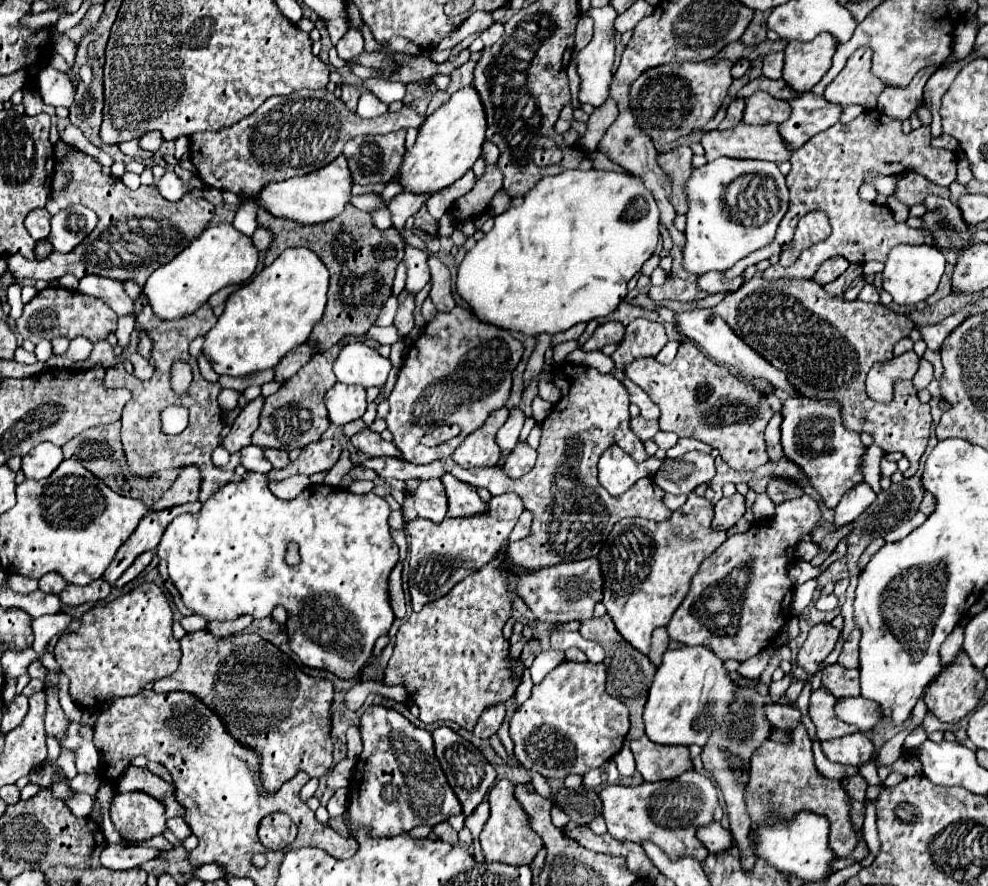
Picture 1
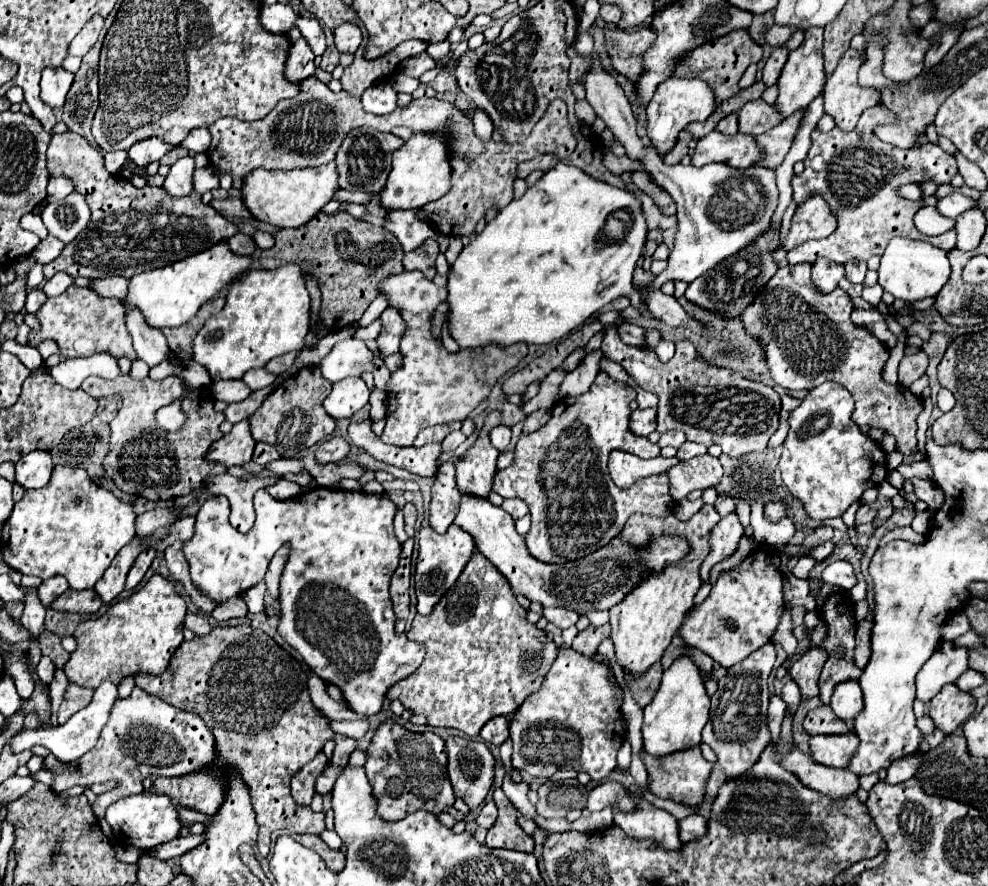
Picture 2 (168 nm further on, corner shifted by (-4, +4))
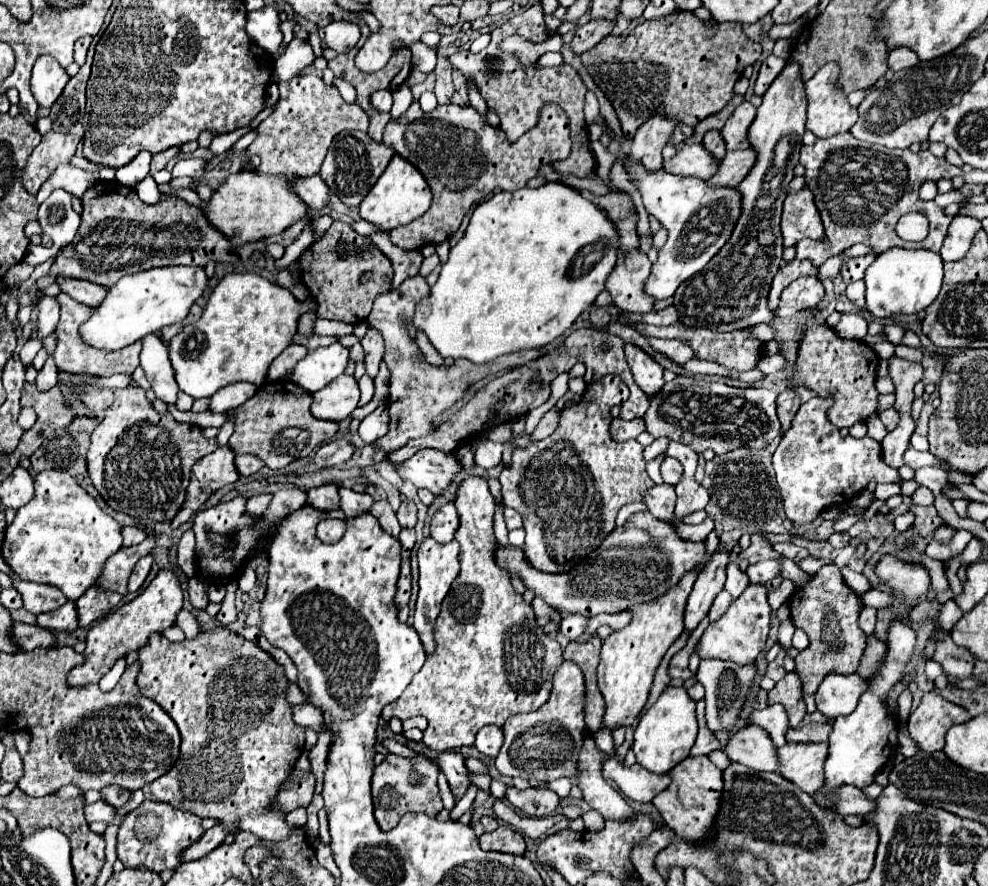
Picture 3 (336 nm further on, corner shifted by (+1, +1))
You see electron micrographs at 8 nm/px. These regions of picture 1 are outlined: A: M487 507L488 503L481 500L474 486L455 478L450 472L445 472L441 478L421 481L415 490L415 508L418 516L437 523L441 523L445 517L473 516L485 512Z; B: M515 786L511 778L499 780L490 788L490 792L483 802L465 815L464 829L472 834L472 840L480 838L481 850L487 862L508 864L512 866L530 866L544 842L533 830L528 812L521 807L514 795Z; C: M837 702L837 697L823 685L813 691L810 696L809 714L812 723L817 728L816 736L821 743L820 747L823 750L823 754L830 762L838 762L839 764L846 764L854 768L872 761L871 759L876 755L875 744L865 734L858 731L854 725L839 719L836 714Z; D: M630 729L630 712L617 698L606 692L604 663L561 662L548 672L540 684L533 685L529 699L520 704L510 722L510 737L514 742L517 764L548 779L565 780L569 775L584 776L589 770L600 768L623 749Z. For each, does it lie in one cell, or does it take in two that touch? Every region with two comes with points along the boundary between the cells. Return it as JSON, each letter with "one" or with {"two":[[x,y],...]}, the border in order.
{"A":{"two":[[440,478],[447,499],[446,516]]},"B":{"two":[[487,799],[489,814],[480,831],[480,837]]},"C":{"two":[[857,731],[838,736],[820,741]]},"D":"one"}

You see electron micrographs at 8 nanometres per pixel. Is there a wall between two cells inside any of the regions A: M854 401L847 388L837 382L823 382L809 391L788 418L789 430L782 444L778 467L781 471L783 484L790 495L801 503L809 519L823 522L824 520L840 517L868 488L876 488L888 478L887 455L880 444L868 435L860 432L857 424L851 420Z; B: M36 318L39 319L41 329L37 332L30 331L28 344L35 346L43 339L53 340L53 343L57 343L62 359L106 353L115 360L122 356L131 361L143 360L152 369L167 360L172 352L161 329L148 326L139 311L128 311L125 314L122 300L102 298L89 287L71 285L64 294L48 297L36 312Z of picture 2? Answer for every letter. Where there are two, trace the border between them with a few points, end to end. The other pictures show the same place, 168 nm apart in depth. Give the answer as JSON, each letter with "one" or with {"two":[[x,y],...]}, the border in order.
{"A":"one","B":{"two":[[125,314],[124,324],[131,338],[131,344],[137,358]]}}

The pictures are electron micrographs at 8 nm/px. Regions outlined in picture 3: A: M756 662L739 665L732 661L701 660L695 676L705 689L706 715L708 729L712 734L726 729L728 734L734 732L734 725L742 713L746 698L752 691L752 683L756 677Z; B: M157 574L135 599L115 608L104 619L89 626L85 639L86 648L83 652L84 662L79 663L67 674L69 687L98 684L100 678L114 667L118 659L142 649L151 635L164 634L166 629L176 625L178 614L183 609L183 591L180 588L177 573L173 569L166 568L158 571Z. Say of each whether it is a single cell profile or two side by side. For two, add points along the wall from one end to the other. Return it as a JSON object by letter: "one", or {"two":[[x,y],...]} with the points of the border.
{"A":"one","B":"one"}

